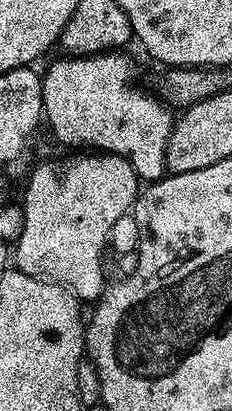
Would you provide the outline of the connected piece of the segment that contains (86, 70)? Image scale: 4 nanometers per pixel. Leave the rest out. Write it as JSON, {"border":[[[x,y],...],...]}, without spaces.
{"border":[[[114,51],[111,53],[96,53],[90,57],[75,57],[72,55],[62,56],[62,61],[57,61],[49,70],[44,70],[41,78],[41,86],[43,87],[43,121],[53,132],[53,137],[61,145],[70,145],[73,151],[96,151],[99,153],[114,153],[123,159],[127,159],[127,163],[131,163],[131,167],[136,171],[138,178],[142,182],[152,183],[158,181],[160,177],[166,176],[165,156],[167,155],[167,139],[171,139],[171,131],[173,130],[173,122],[175,113],[172,108],[160,96],[152,97],[145,89],[137,86],[137,69],[133,66],[133,61],[128,57],[128,52]]]}

